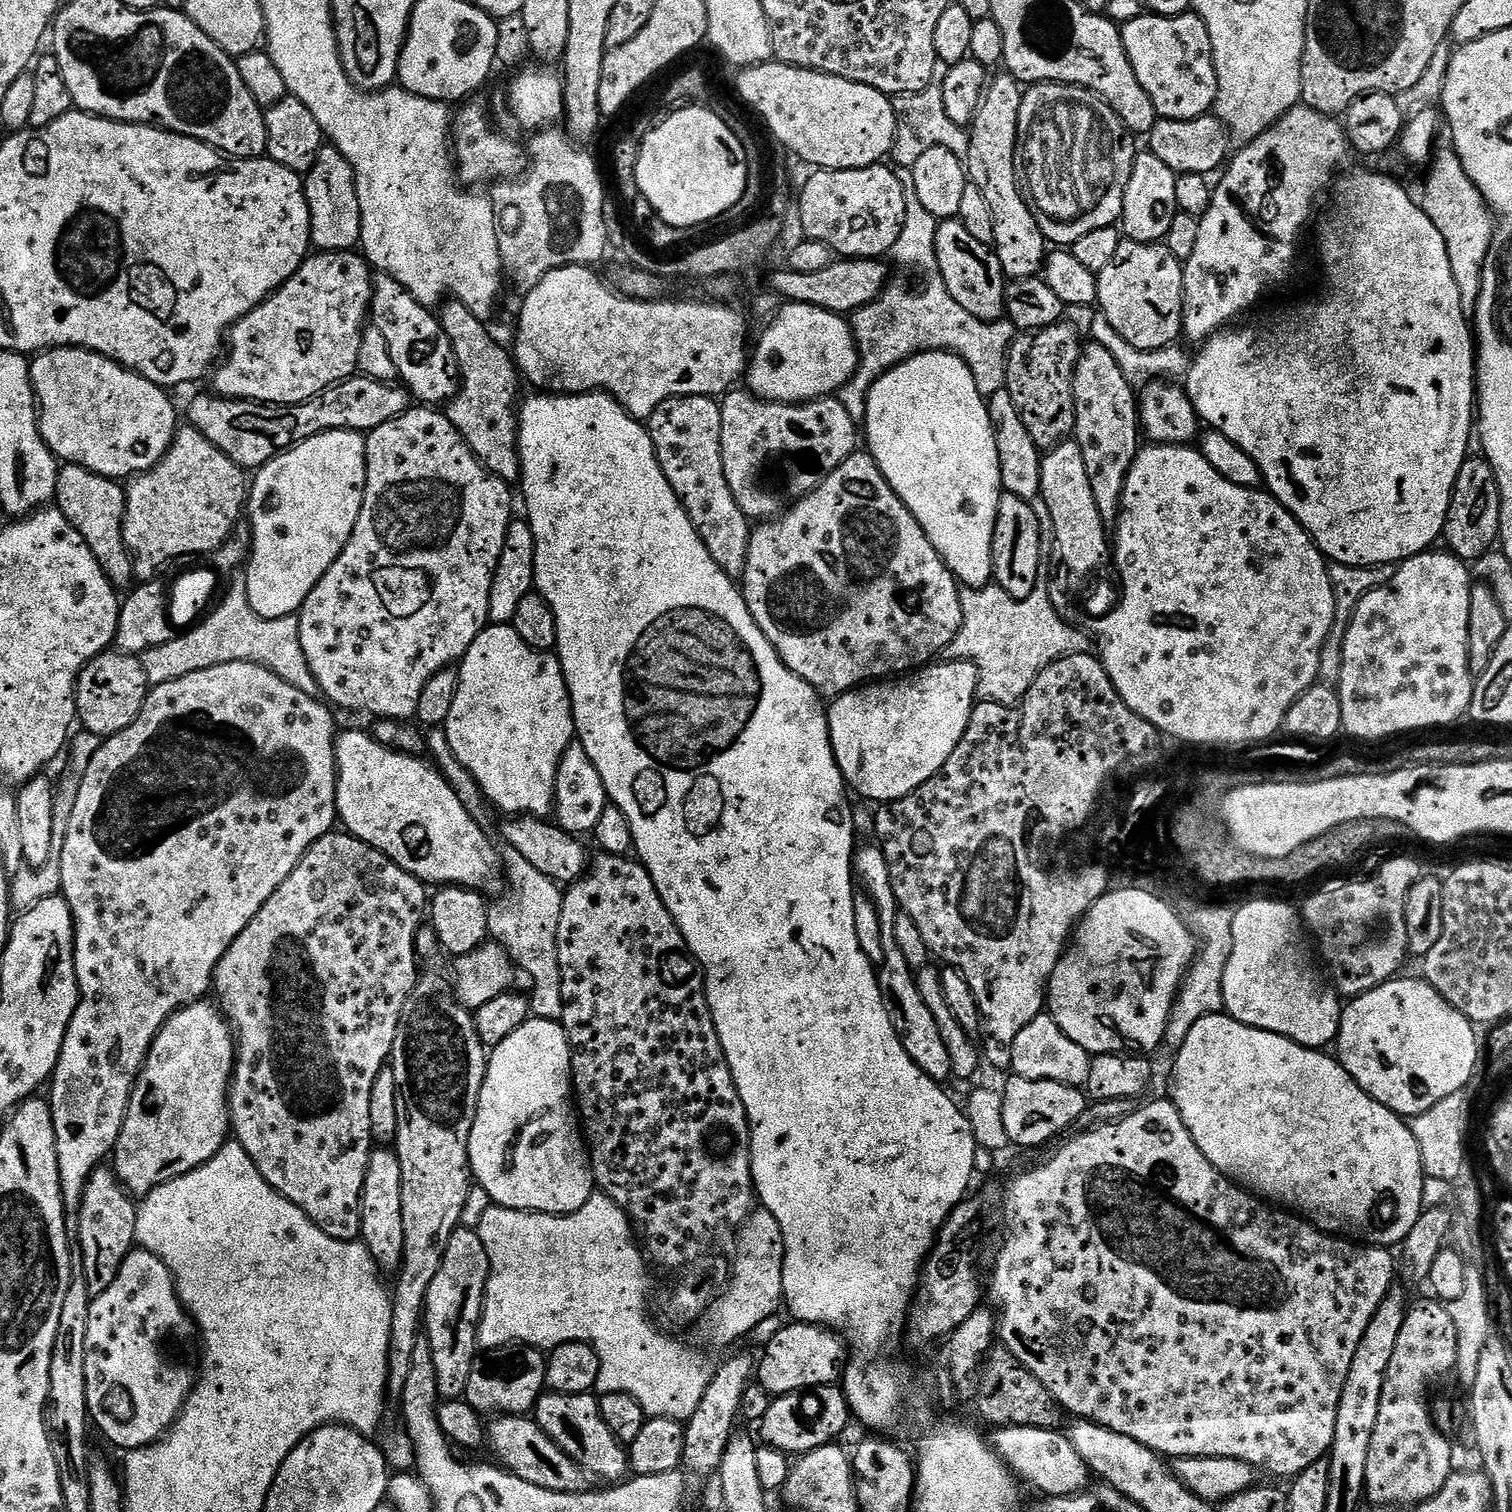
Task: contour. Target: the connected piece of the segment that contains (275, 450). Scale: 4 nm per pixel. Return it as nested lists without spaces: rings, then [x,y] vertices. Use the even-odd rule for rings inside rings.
[[[359,374],[332,384],[327,390],[310,398],[304,404],[256,404],[253,400],[229,400],[219,394],[211,395],[196,396],[189,402],[187,423],[197,428],[206,438],[210,438],[210,442],[214,442],[214,446],[218,446],[222,454],[229,456],[235,464],[239,464],[245,470],[259,470],[263,464],[270,462],[280,453],[287,452],[296,444],[301,444],[303,440],[309,440],[312,436],[323,432],[334,430],[361,434],[373,432],[375,428],[382,426],[382,422],[390,422],[398,418],[410,407],[410,393],[407,388],[383,384],[372,380],[369,376]]]

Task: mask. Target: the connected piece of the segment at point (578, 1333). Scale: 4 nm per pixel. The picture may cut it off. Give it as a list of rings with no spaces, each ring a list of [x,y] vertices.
[[[593,1194],[582,1206],[582,1210],[577,1212],[567,1212],[565,1216],[551,1216],[545,1212],[523,1212],[513,1208],[501,1208],[499,1206],[488,1206],[488,1209],[480,1216],[478,1231],[482,1238],[482,1246],[486,1246],[486,1254],[490,1262],[488,1271],[488,1281],[484,1291],[484,1305],[482,1306],[482,1318],[478,1326],[478,1338],[480,1339],[479,1347],[487,1350],[489,1348],[507,1348],[513,1342],[517,1344],[526,1344],[530,1348],[541,1350],[551,1350],[562,1346],[566,1342],[582,1342],[589,1344],[598,1354],[600,1369],[598,1370],[598,1382],[595,1391],[600,1396],[614,1394],[615,1392],[625,1392],[639,1400],[644,1407],[645,1417],[665,1416],[668,1419],[688,1421],[698,1410],[698,1402],[702,1402],[702,1394],[706,1394],[706,1386],[712,1380],[712,1375],[716,1373],[717,1365],[712,1364],[708,1356],[703,1356],[700,1352],[695,1352],[692,1348],[687,1348],[684,1344],[675,1344],[668,1336],[663,1336],[654,1325],[648,1321],[648,1316],[644,1313],[644,1307],[647,1306],[648,1300],[644,1295],[648,1292],[652,1280],[648,1277],[649,1261],[634,1235],[634,1225],[629,1220],[628,1215],[616,1205],[610,1197],[603,1194]]]

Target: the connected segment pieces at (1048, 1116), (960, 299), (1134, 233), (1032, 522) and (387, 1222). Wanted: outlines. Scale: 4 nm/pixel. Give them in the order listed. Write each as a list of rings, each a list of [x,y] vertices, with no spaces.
[[[1015,1074],[1009,1077],[1004,1088],[1002,1087],[1003,1121],[1009,1141],[1020,1148],[1038,1148],[1042,1144],[1050,1143],[1055,1136],[1063,1137],[1063,1132],[1075,1120],[1079,1121],[1090,1106],[1089,1097],[1081,1089],[1071,1088],[1069,1084],[1031,1080]]]
[[[959,219],[941,220],[936,226],[936,267],[950,298],[958,302],[969,314],[979,320],[998,320],[1005,315],[1004,290],[1006,277],[995,251],[989,245],[978,242],[962,226]]]
[[[1150,150],[1137,151],[1136,161],[1130,170],[1130,180],[1126,182],[1126,194],[1122,202],[1122,214],[1119,223],[1127,239],[1143,244],[1158,244],[1170,230],[1170,222],[1174,222],[1176,207],[1177,173],[1166,166]]]
[[[1004,492],[998,502],[998,518],[992,543],[992,574],[995,583],[1015,600],[1030,598],[1036,584],[1042,579],[1040,559],[1040,527],[1035,507],[1029,501]]]
[[[377,1147],[368,1163],[360,1207],[360,1235],[362,1243],[370,1250],[379,1268],[385,1273],[389,1272],[388,1274],[395,1273],[399,1269],[404,1261],[402,1166],[391,1147]]]

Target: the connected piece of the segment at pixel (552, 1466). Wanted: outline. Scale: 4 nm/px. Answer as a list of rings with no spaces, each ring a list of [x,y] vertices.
[[[500,1414],[493,1424],[486,1428],[486,1436],[494,1447],[500,1451],[499,1463],[526,1482],[534,1482],[534,1486],[542,1486],[555,1492],[586,1492],[593,1487],[593,1477],[574,1457],[549,1437],[539,1427],[535,1419],[523,1416]]]

